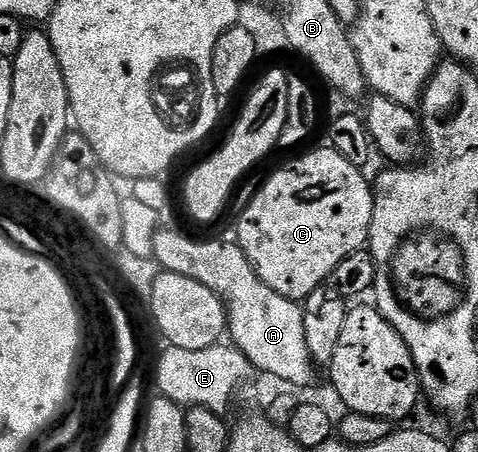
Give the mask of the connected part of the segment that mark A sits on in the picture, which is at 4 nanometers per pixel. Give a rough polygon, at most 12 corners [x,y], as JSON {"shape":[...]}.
{"shape":[[159,229],[153,261],[224,304],[229,341],[287,387],[316,363],[304,312],[237,241]]}

